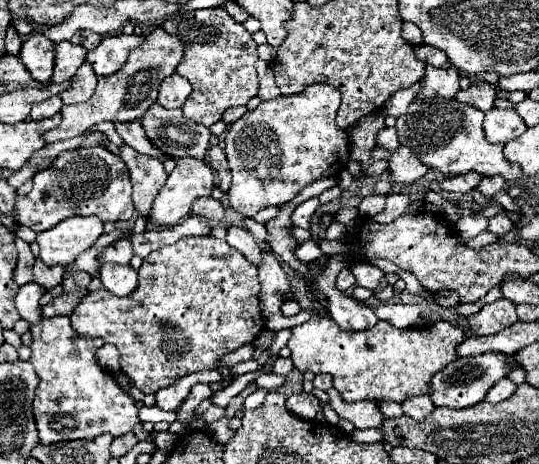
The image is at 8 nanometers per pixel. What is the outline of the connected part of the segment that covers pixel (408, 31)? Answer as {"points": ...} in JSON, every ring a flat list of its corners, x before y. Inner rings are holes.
{"points":[[403,23,403,39,413,43,413,45,419,45,421,43,421,31,413,23]]}

